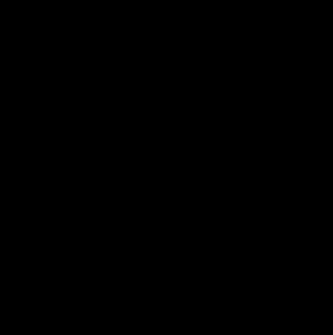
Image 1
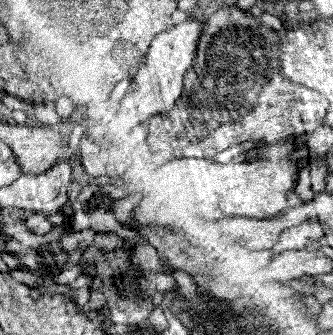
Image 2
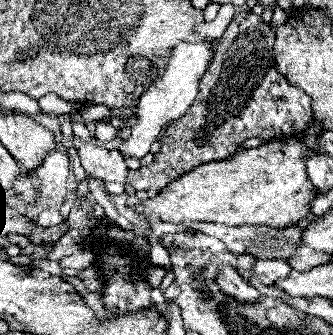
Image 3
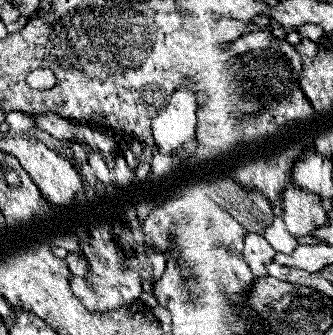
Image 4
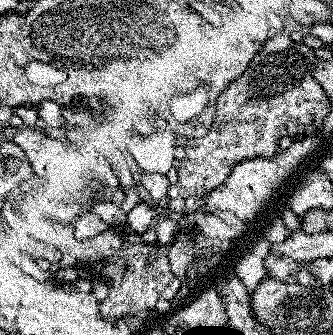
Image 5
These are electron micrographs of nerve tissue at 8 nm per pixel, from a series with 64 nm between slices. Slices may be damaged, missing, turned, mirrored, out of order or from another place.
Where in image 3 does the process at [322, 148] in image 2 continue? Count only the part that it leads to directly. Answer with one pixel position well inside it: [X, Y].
[332, 144]

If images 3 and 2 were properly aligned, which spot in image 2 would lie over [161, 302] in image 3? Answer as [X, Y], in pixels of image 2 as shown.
[163, 321]

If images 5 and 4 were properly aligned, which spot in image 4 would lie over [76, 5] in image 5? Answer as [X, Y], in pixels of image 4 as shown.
[88, 15]

